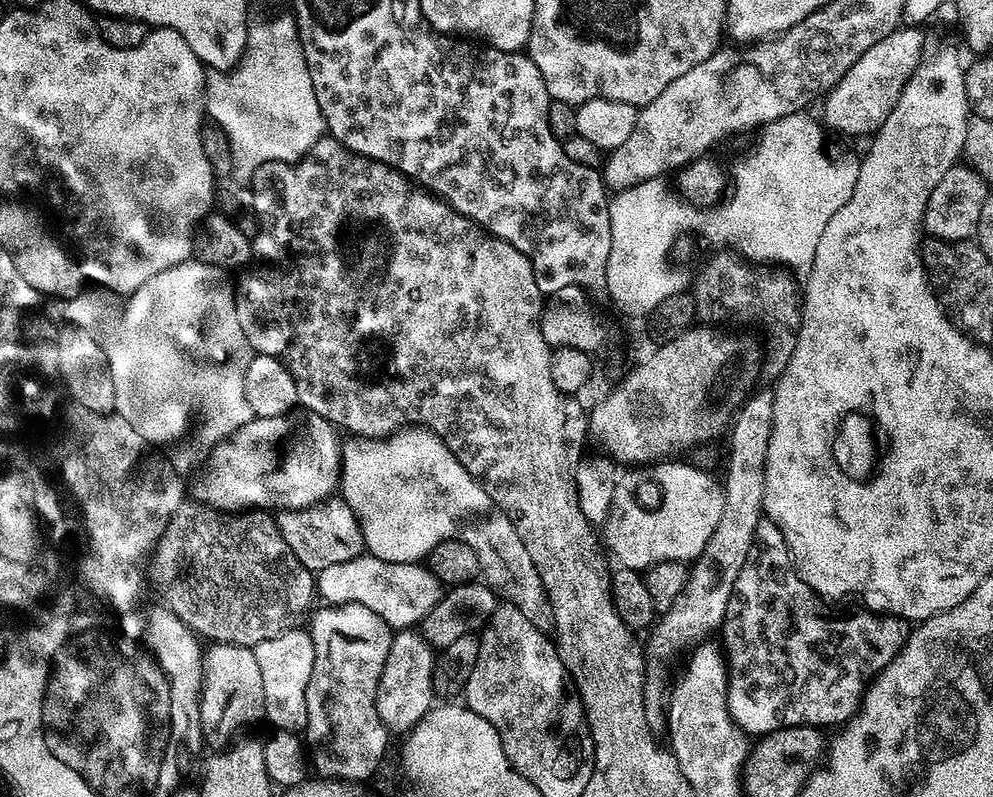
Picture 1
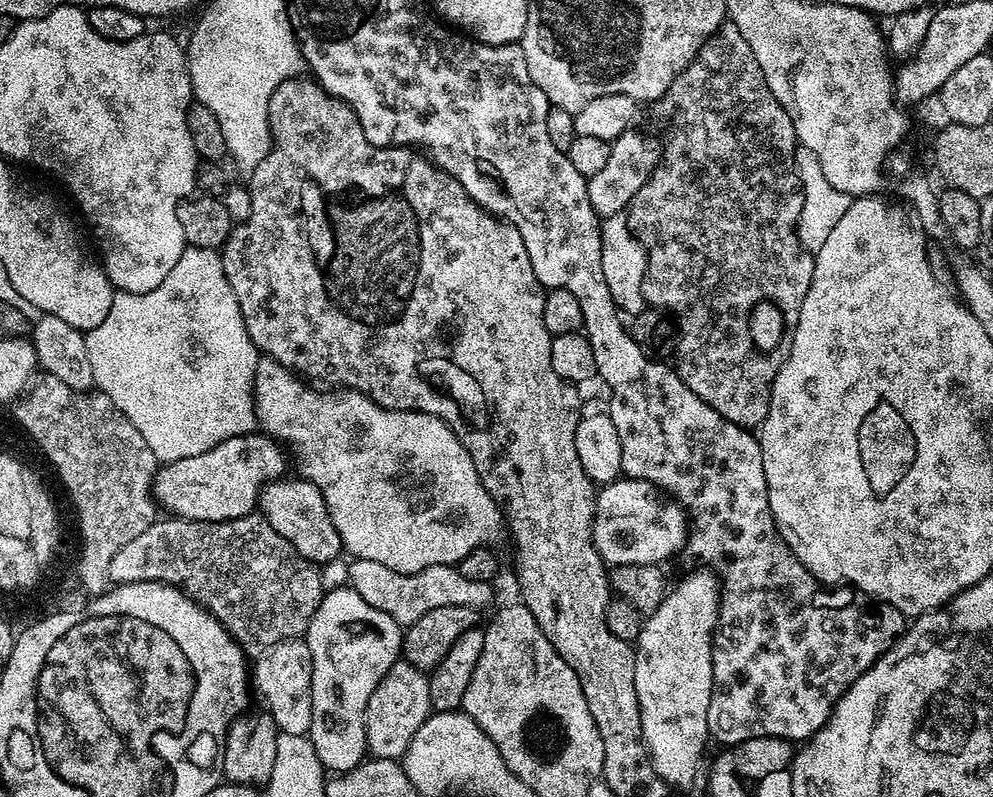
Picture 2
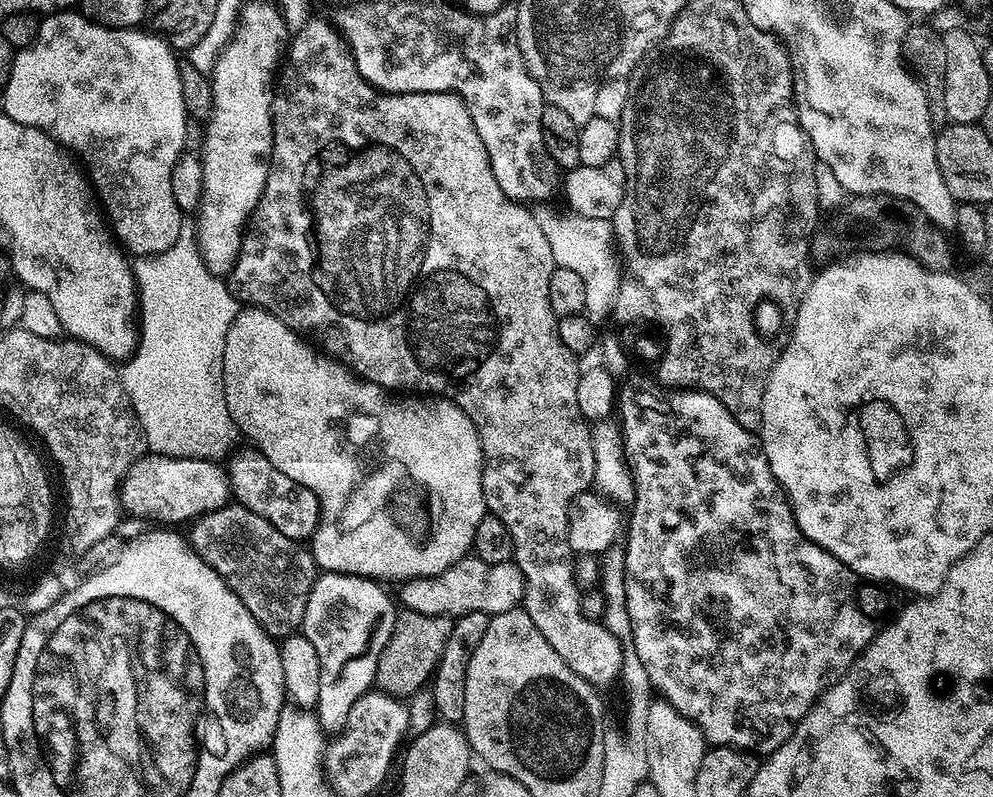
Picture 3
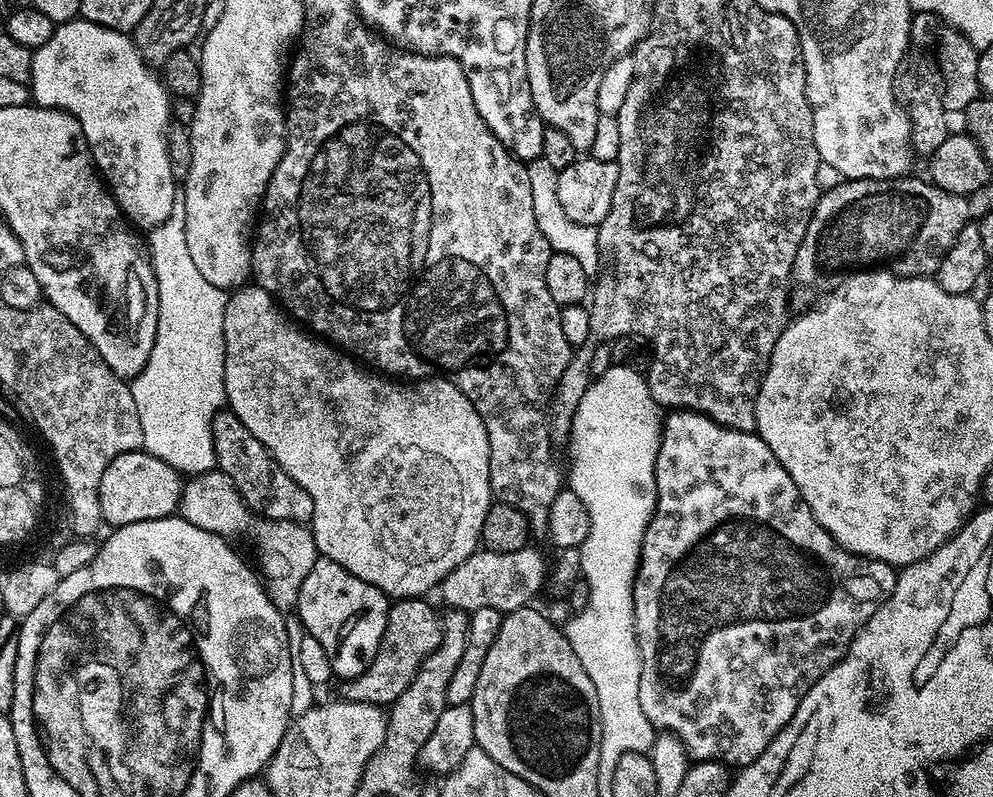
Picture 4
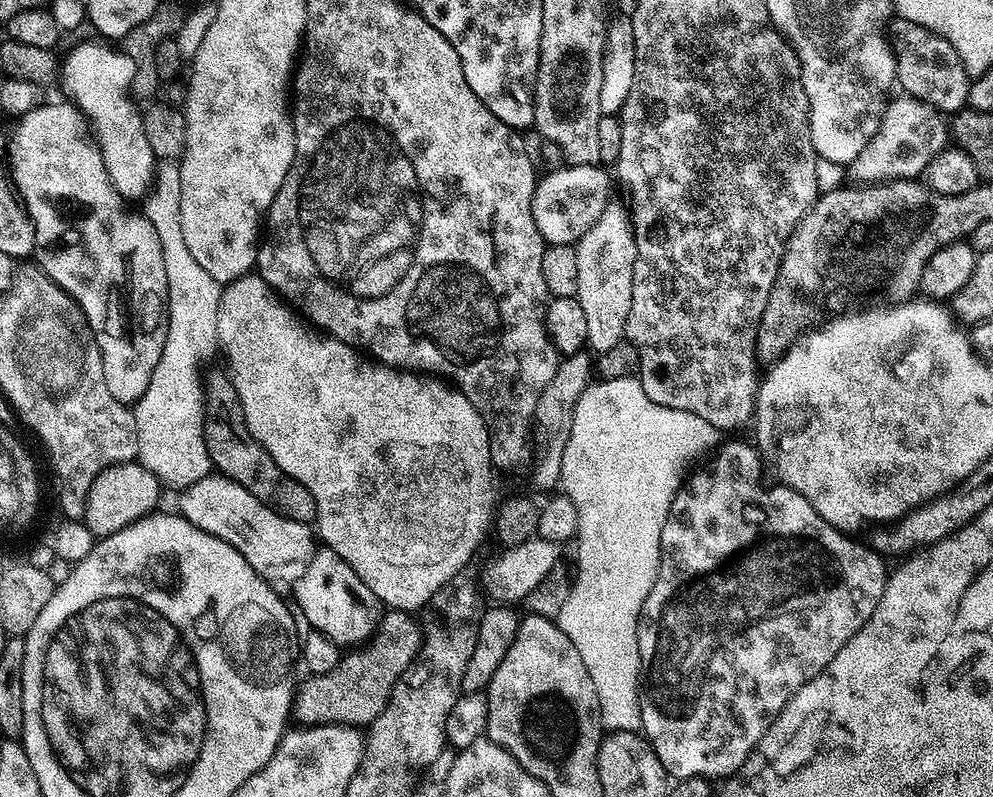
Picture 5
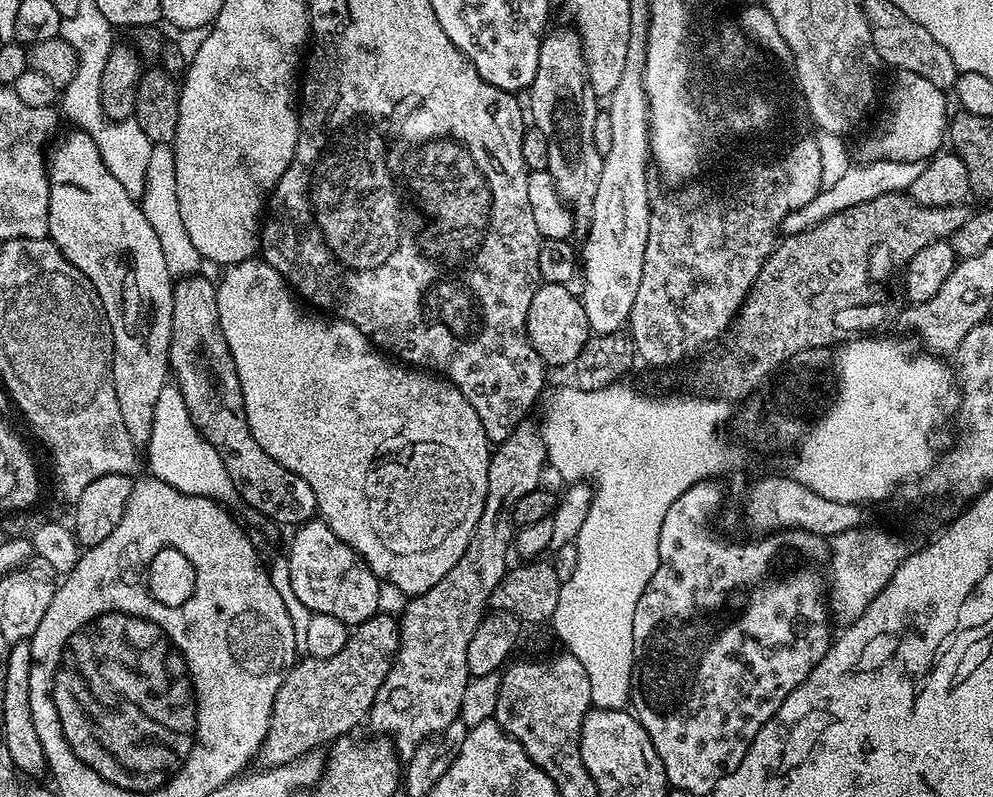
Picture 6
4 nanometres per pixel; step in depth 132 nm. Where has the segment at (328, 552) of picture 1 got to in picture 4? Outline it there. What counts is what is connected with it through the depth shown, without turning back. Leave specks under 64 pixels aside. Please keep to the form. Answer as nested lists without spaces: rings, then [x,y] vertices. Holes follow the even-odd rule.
[[[221,410],[212,419],[212,437],[219,470],[233,480],[234,486],[257,513],[272,520],[311,521],[314,502],[282,466],[268,453],[266,446],[258,442],[242,426],[242,422],[230,410]]]

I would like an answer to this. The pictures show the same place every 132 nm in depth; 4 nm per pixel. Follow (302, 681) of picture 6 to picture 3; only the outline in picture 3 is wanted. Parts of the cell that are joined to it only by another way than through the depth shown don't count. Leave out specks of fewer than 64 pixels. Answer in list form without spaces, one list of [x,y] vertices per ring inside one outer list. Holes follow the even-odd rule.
[[[407,610],[401,611],[394,622],[394,630],[378,658],[375,687],[392,696],[410,698],[431,681],[442,650],[446,650],[446,638],[450,638],[453,617],[431,616]]]

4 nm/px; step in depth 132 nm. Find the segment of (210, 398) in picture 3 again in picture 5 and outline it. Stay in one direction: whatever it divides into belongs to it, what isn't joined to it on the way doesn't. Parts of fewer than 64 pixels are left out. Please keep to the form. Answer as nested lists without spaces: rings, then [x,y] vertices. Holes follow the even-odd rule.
[[[160,160],[156,165],[154,187],[142,201],[144,216],[154,226],[158,242],[162,246],[162,262],[166,266],[168,298],[166,301],[166,331],[162,336],[160,357],[152,371],[150,382],[139,400],[135,401],[136,433],[138,434],[137,457],[147,468],[157,473],[165,485],[173,484],[183,490],[213,471],[214,465],[204,441],[206,419],[206,375],[204,363],[218,352],[218,306],[222,286],[202,266],[198,266],[194,254],[186,246],[186,238],[180,221],[180,165],[175,160]]]

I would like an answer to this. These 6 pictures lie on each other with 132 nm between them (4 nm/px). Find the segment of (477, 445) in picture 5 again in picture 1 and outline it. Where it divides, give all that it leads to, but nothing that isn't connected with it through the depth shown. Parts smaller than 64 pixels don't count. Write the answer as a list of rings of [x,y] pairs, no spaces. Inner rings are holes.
[[[409,426],[393,432],[390,436],[357,436],[343,441],[338,488],[342,499],[358,518],[364,535],[365,549],[386,562],[415,564],[431,557],[441,544],[455,542],[470,546],[470,550],[478,554],[480,570],[487,587],[491,588],[503,603],[512,604],[522,610],[522,614],[526,614],[526,618],[530,618],[530,622],[534,622],[538,630],[551,633],[556,623],[550,598],[530,558],[530,550],[526,550],[512,517],[492,501],[487,487],[468,473],[463,459],[451,451],[455,452],[436,433],[419,426]]]

